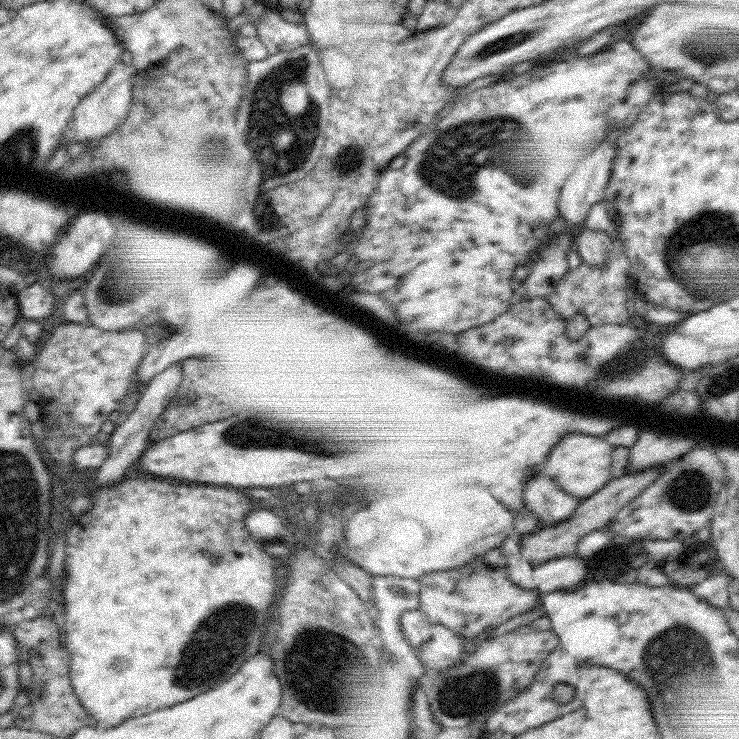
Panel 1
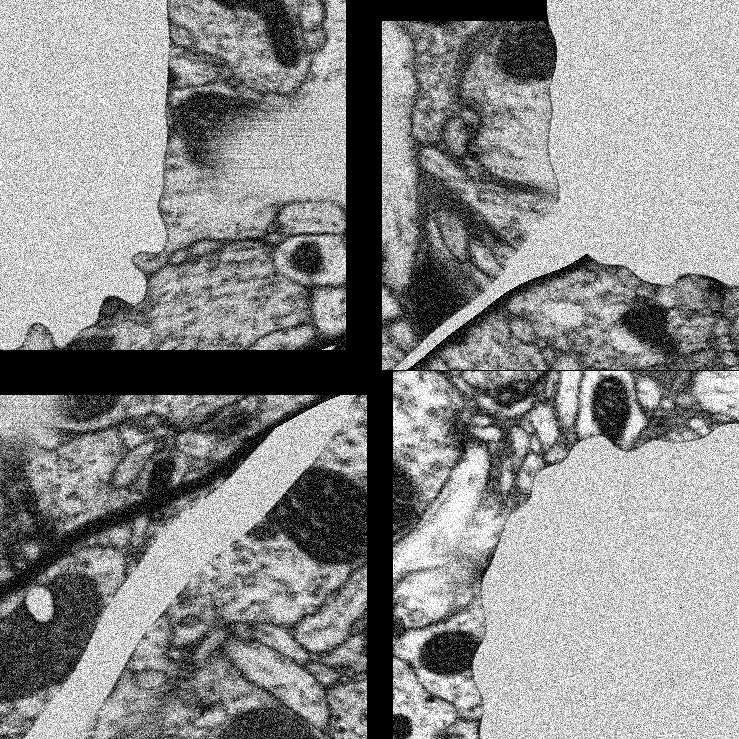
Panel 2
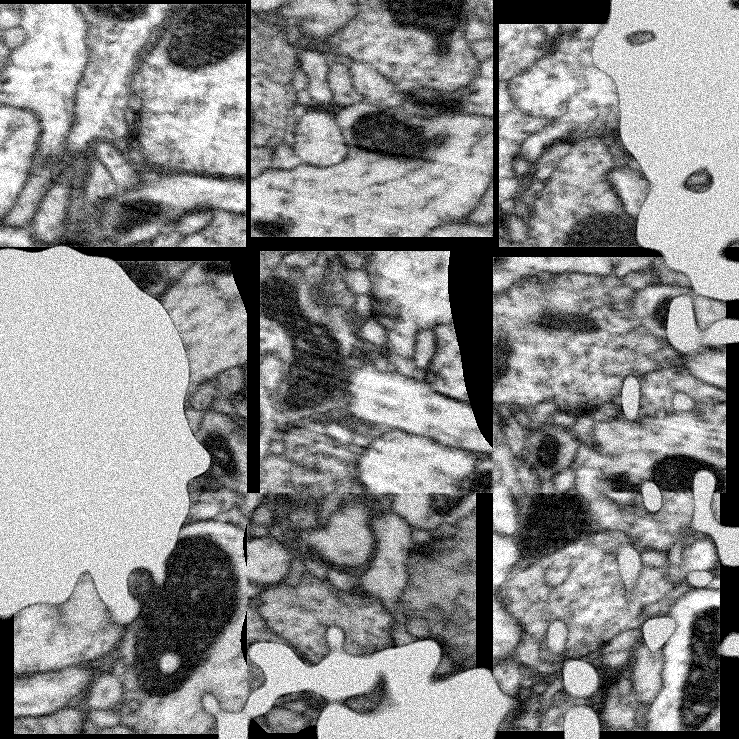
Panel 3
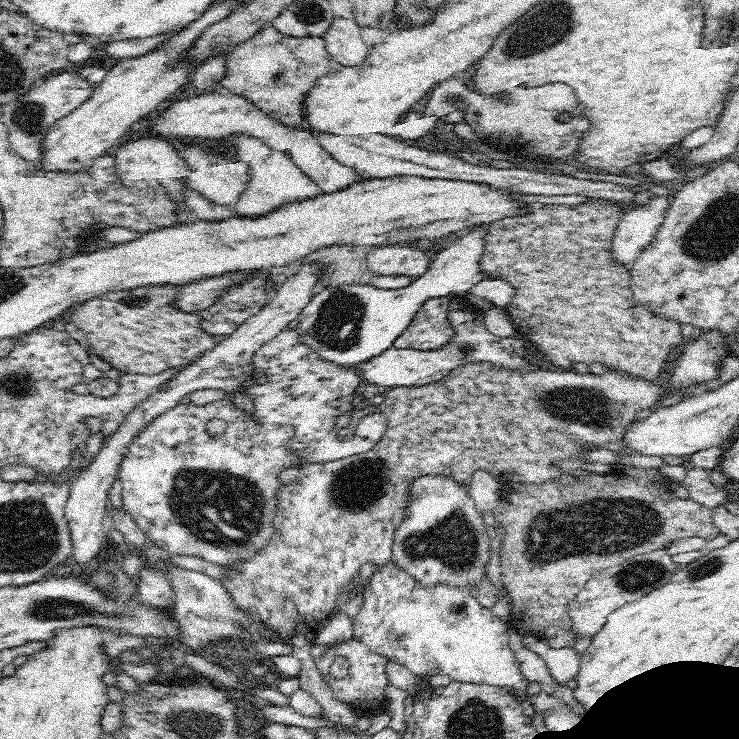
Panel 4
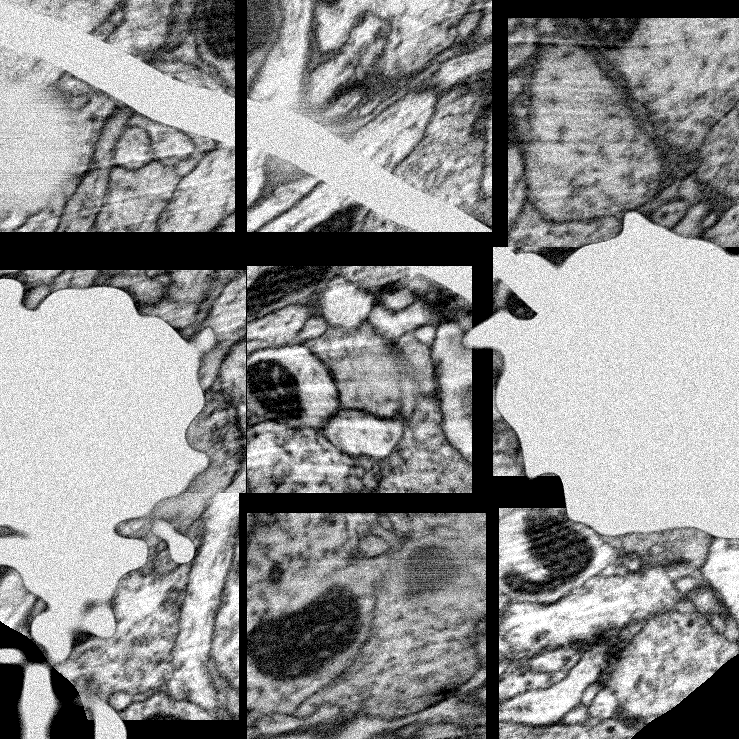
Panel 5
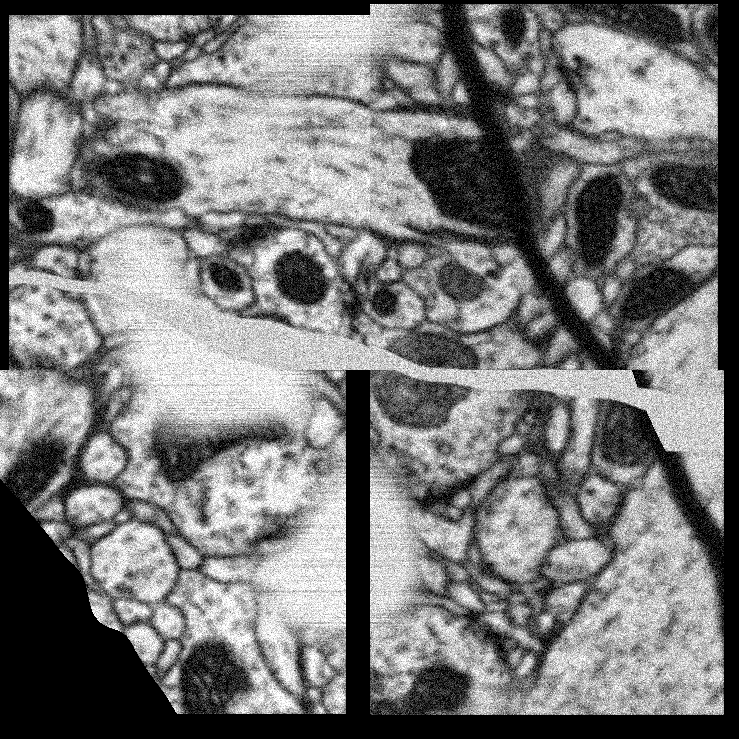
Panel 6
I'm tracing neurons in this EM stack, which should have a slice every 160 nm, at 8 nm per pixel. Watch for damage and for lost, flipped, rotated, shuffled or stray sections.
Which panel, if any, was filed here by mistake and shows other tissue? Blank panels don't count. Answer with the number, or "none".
6

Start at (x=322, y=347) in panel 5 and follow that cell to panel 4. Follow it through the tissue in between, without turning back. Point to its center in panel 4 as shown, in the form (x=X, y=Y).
(x=428, y=330)

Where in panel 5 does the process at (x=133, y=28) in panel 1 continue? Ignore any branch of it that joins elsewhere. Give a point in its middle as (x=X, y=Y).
(x=729, y=570)

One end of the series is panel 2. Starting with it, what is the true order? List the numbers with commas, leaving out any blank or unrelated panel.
2, 3, 1, 5, 4

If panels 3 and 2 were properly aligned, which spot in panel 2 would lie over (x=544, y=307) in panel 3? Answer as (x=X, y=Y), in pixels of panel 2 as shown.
(x=170, y=278)

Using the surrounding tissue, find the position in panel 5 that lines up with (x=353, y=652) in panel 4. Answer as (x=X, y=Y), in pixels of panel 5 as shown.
(x=504, y=671)

